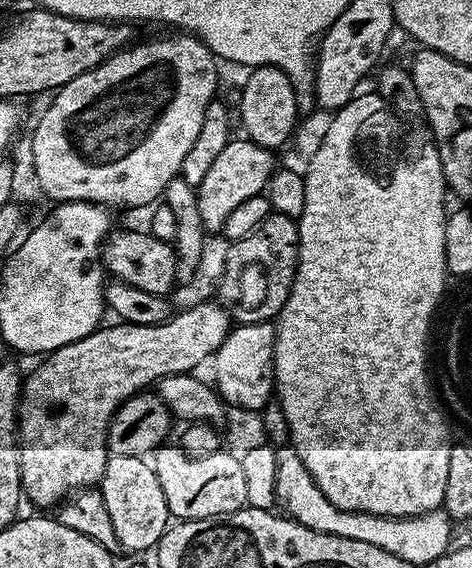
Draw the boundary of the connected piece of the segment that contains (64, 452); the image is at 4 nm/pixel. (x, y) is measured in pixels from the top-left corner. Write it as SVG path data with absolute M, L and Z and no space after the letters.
M214 300L201 302L199 306L192 309L178 310L174 315L163 321L159 325L128 325L124 323L114 323L106 329L100 327L94 333L88 335L85 339L81 339L77 343L69 343L65 347L61 347L56 353L48 353L42 358L43 361L30 374L26 374L23 382L23 396L19 403L19 454L21 455L21 483L23 484L23 496L29 502L32 501L36 505L36 510L51 511L60 503L68 500L72 495L79 492L80 489L89 489L98 486L103 480L103 472L107 466L107 432L111 426L111 421L115 417L115 412L122 407L130 397L136 393L144 392L148 387L154 386L163 377L169 375L177 375L178 373L191 373L203 360L214 358L216 351L221 347L221 343L227 337L233 328L233 322L227 315L226 309Z

